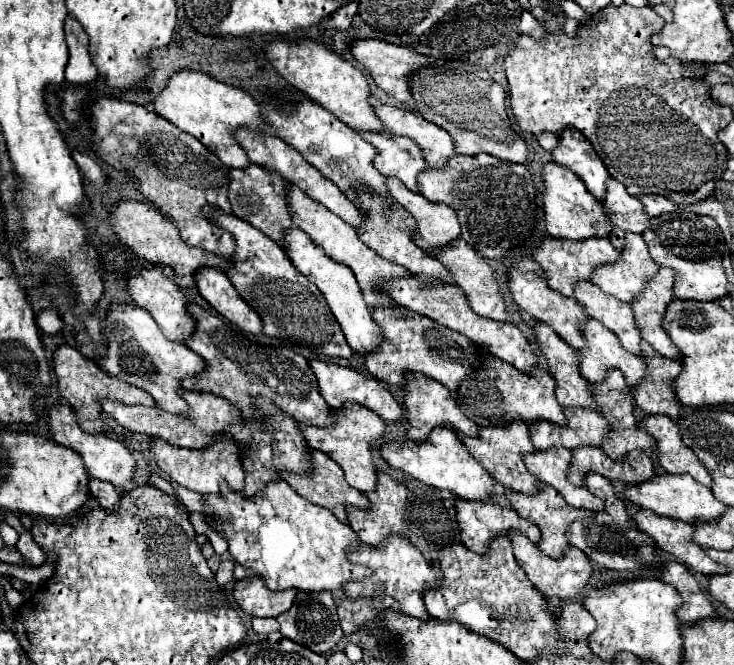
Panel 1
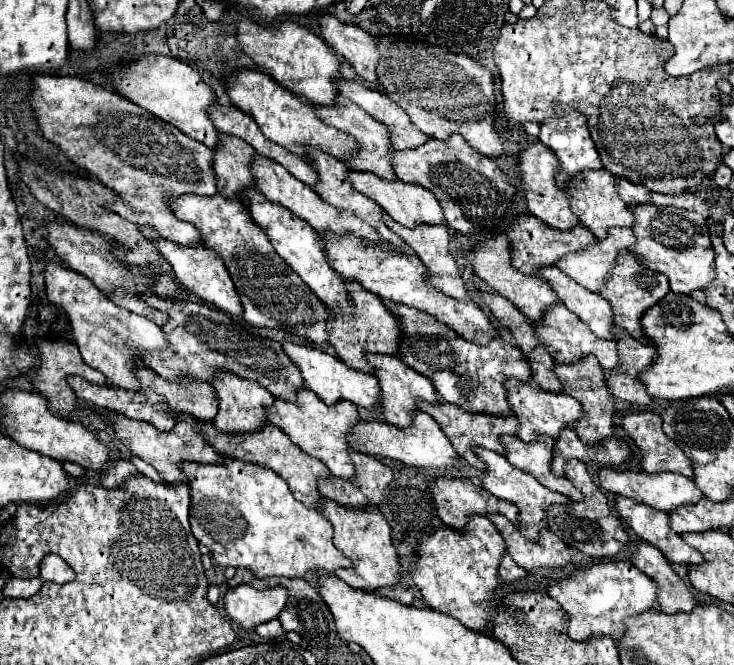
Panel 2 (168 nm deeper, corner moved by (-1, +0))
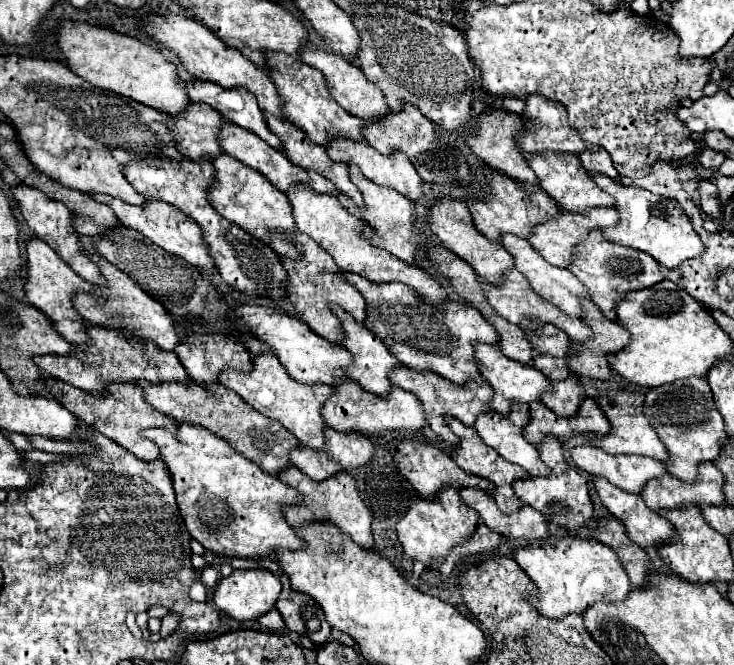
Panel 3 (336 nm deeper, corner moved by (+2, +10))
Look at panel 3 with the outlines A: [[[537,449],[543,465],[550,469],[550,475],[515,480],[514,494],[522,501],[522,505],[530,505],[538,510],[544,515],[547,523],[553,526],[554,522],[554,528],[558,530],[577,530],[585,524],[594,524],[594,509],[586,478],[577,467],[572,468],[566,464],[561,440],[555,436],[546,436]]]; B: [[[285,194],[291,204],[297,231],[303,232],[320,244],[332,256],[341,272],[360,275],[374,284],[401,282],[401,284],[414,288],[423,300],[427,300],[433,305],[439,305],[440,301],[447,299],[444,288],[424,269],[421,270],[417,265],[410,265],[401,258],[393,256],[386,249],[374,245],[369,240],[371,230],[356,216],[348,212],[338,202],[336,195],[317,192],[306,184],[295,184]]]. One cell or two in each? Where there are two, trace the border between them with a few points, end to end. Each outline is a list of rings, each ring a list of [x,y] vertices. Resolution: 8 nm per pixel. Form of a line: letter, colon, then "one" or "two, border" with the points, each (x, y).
A: one
B: one

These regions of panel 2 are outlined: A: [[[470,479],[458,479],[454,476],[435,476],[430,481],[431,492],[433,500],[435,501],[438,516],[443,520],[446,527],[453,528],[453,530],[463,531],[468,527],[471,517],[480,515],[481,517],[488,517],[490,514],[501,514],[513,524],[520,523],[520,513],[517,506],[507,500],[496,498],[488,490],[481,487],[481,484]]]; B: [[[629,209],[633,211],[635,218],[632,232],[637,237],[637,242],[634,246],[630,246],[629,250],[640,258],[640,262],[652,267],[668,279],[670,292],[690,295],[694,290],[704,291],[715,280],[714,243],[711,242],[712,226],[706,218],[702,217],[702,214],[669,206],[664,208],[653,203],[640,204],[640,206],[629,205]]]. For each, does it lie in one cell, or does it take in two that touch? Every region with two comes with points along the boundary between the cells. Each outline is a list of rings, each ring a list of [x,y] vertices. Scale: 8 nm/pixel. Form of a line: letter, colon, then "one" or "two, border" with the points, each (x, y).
A: one
B: one

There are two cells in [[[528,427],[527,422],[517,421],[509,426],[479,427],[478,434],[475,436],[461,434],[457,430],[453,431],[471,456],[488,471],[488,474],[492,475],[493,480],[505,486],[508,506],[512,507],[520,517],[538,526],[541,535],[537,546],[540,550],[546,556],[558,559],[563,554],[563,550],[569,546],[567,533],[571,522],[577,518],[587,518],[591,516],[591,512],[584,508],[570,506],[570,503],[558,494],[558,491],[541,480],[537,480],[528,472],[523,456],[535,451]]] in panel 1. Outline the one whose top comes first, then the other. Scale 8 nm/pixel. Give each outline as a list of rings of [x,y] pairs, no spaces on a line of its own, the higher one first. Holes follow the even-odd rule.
[[[517,421],[509,426],[479,427],[478,434],[475,436],[453,431],[471,456],[488,471],[488,474],[492,475],[494,481],[499,482],[506,489],[534,496],[539,494],[538,480],[528,472],[523,459],[525,454],[535,451],[528,427],[527,422]]]
[[[538,480],[537,485],[539,494],[534,496],[521,494],[521,492],[512,491],[512,489],[506,489],[505,496],[508,506],[512,507],[520,517],[534,522],[540,529],[540,540],[537,543],[540,550],[546,556],[558,559],[563,554],[563,550],[569,546],[567,533],[571,527],[571,522],[574,522],[577,518],[587,518],[587,516],[591,516],[591,512],[584,508],[570,506],[570,503],[561,494],[558,494],[558,491],[541,480]]]

